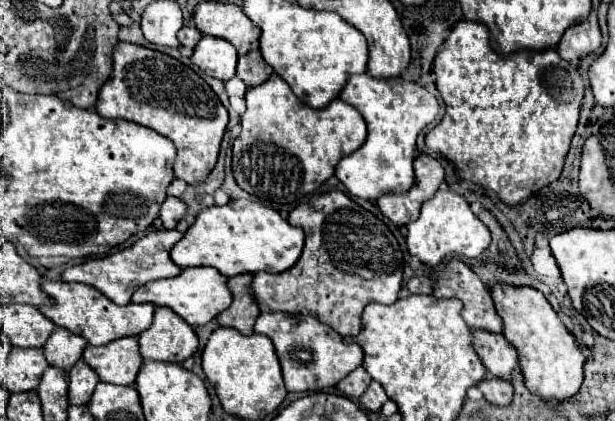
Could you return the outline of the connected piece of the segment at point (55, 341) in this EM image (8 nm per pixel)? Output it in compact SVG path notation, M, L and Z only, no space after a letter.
M57 328L47 344L43 346L45 358L51 366L61 368L61 370L71 370L71 366L81 358L83 348L87 346L87 340L65 330L65 328Z

